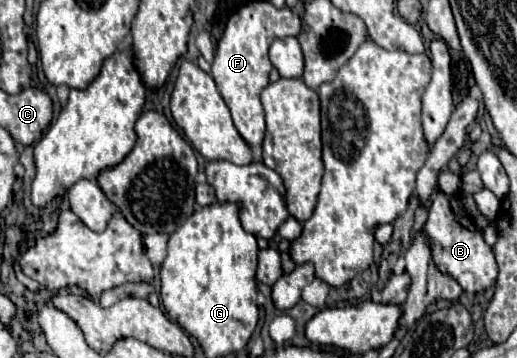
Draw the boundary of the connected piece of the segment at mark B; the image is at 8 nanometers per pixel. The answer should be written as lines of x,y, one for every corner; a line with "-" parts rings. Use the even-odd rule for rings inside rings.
438,192
432,200
432,206
422,230
428,234
428,240
432,246
432,262
436,262
436,268
440,270
440,274
448,274
450,278
454,278
464,291
482,292
496,284
498,266
496,266
492,248
482,238
482,230
476,226
474,230
466,228
462,224
462,218
450,208
450,202
454,198
456,196
452,194

